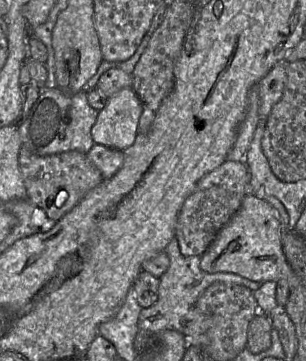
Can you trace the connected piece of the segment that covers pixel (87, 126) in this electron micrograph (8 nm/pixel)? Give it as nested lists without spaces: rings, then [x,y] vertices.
[[[146,33],[136,52],[126,61],[110,62],[103,59],[95,75],[88,80],[86,90],[84,89],[76,94],[67,94],[59,88],[43,88],[29,114],[18,126],[21,146],[26,147],[31,153],[38,156],[54,155],[66,151],[79,151],[88,154],[94,145],[91,129],[96,122],[99,111],[89,105],[87,92],[96,88],[101,75],[110,68],[119,68],[132,75],[135,65],[146,49],[150,38],[151,34]]]

